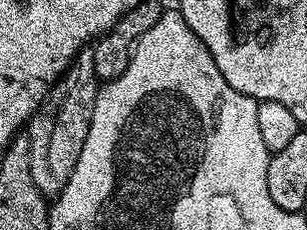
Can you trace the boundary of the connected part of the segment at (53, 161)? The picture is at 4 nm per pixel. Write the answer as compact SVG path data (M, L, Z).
M87 48L75 56L74 62L59 76L53 88L46 93L46 99L39 102L38 109L29 120L28 152L32 157L28 161L32 164L32 180L47 199L58 197L64 184L68 184L68 176L72 176L72 168L76 168L76 160L80 160L80 148L84 148L84 140L88 140L88 128L92 124L92 112L96 108L99 89L100 79L96 76L96 64L92 64L92 49Z

